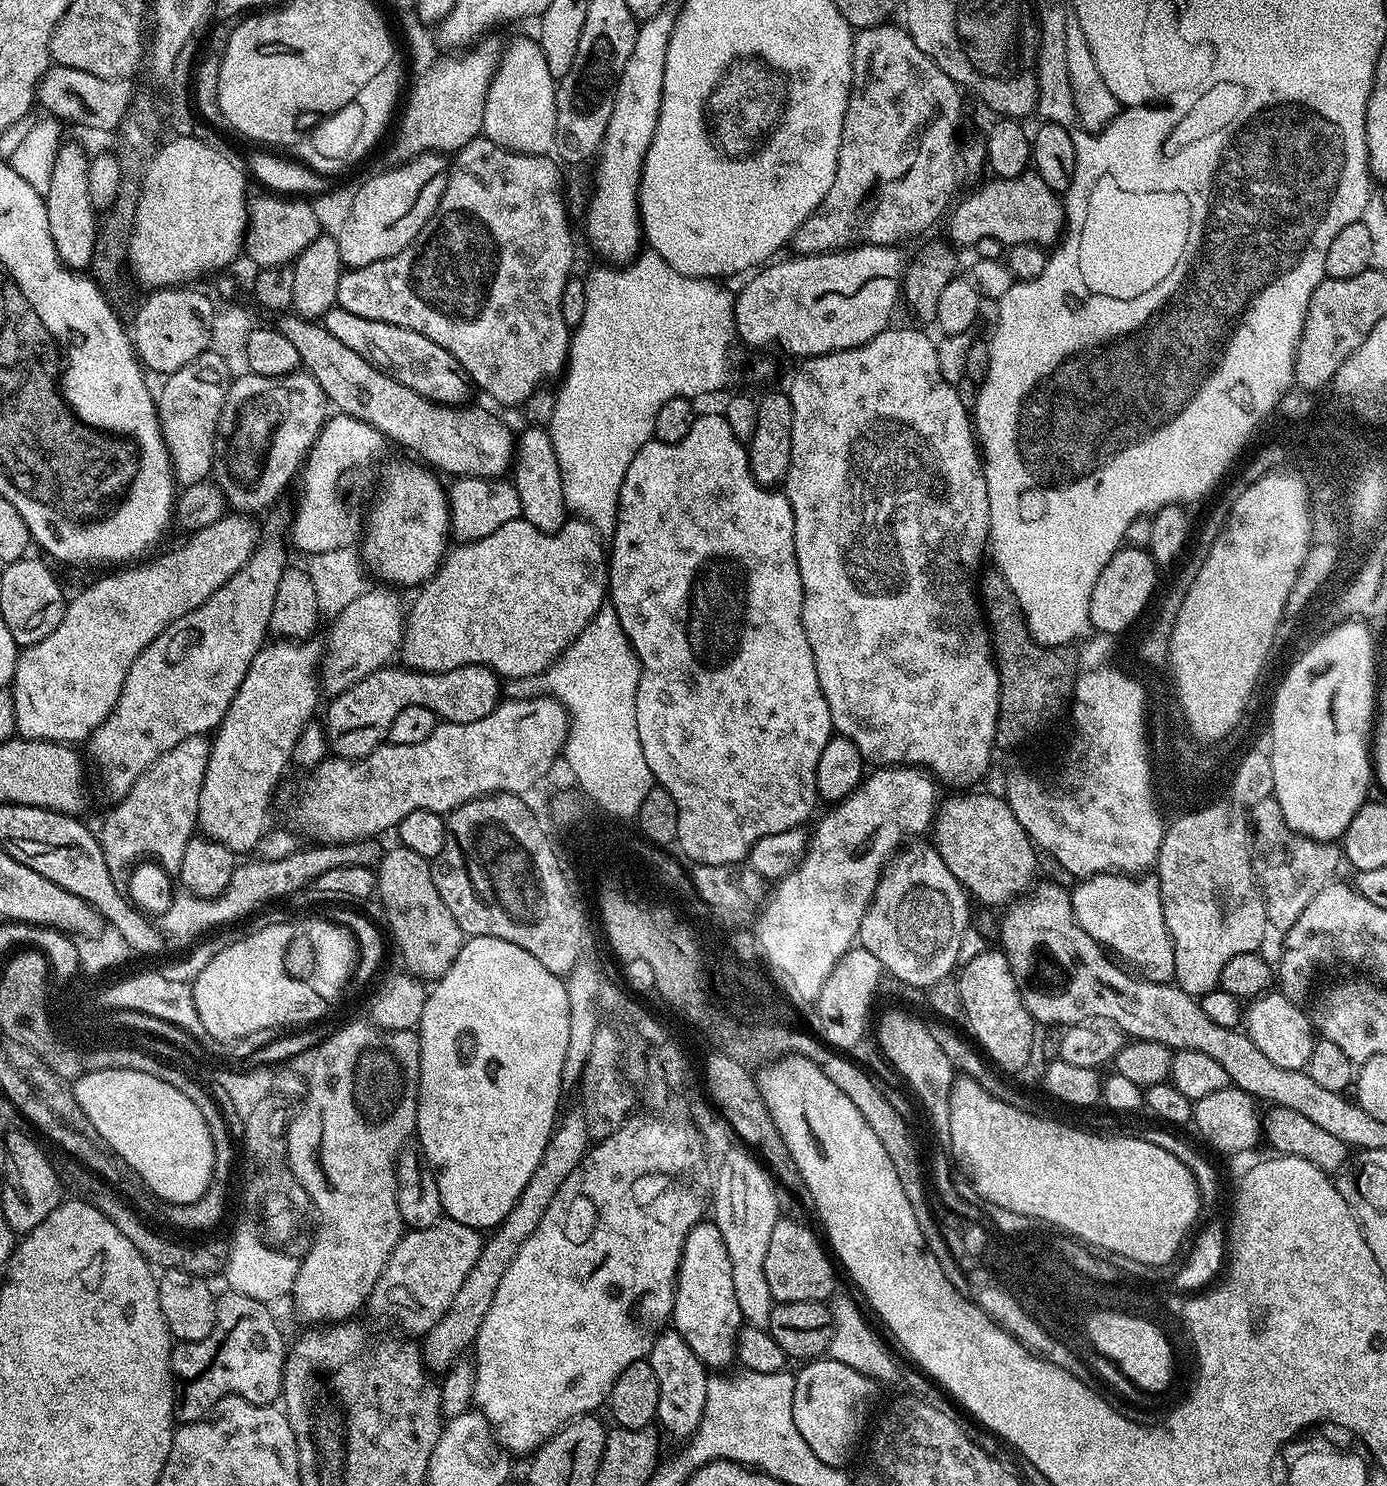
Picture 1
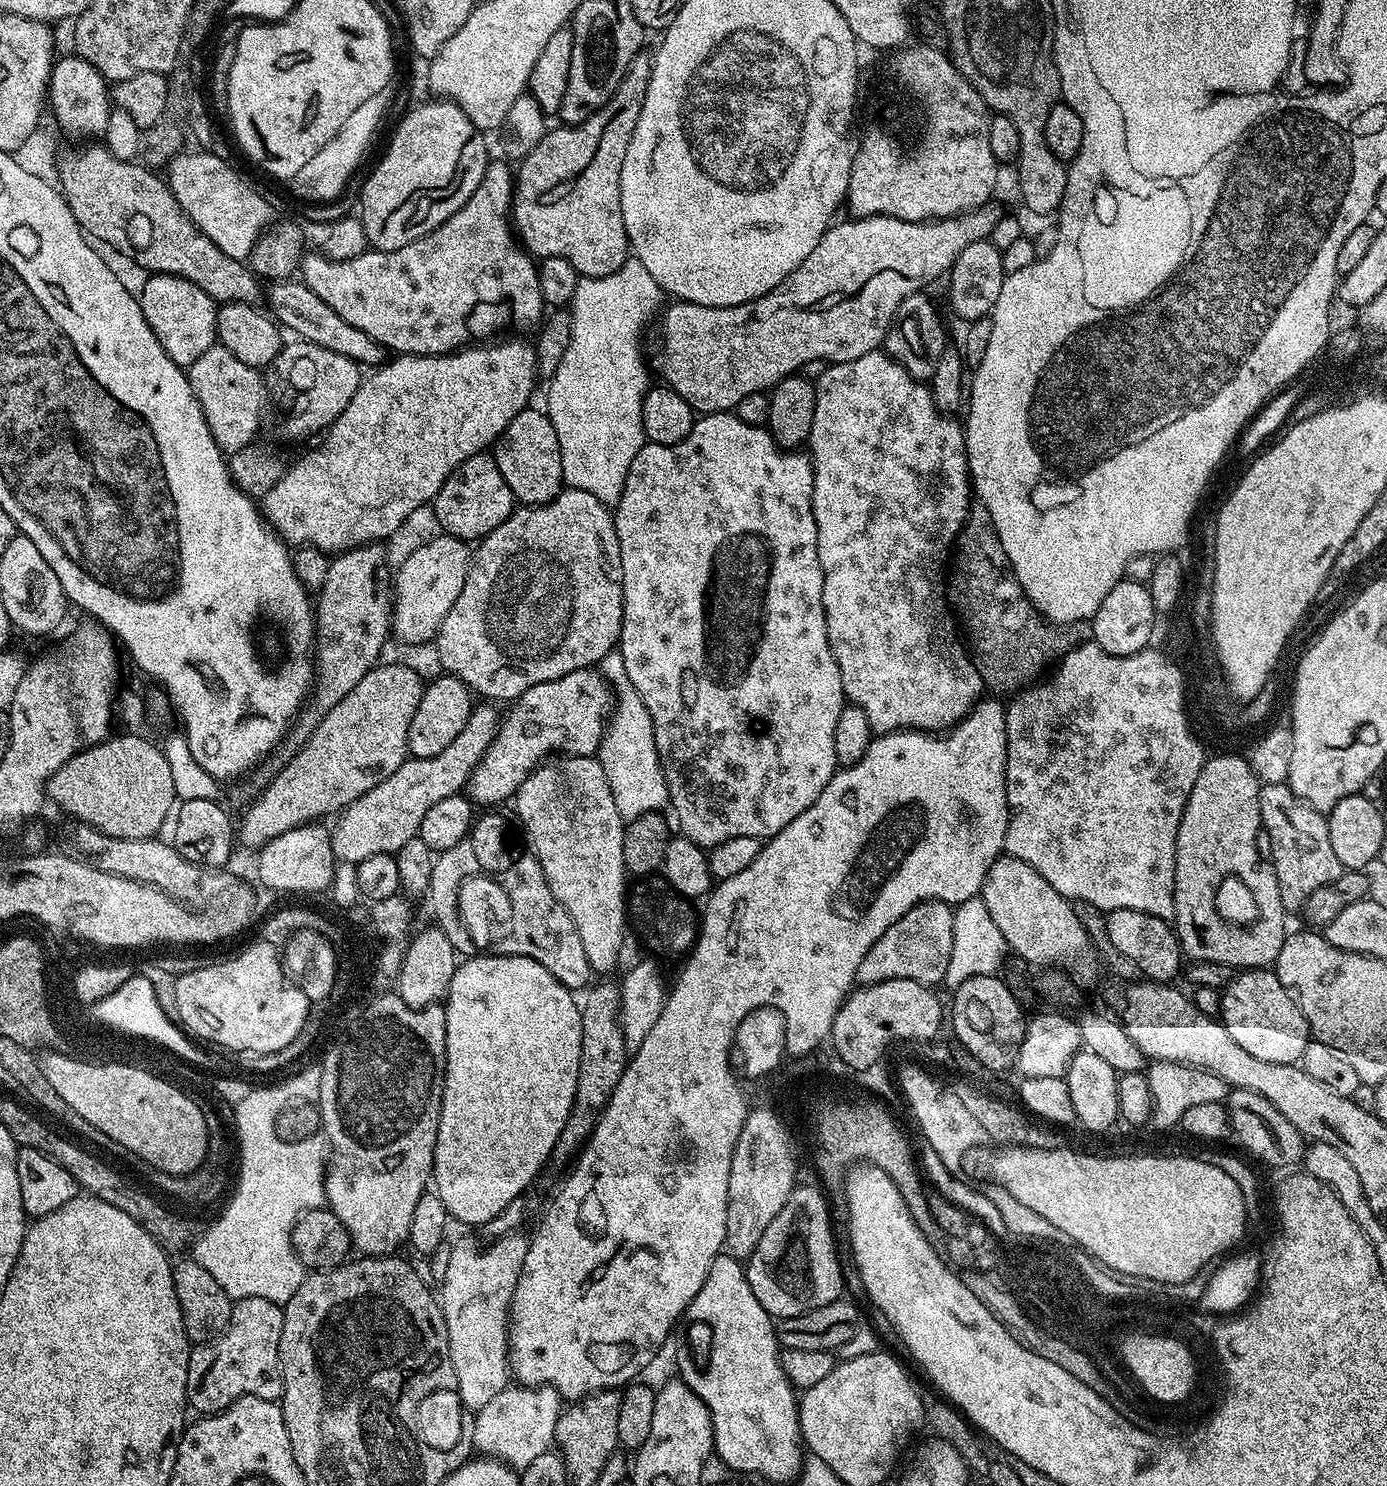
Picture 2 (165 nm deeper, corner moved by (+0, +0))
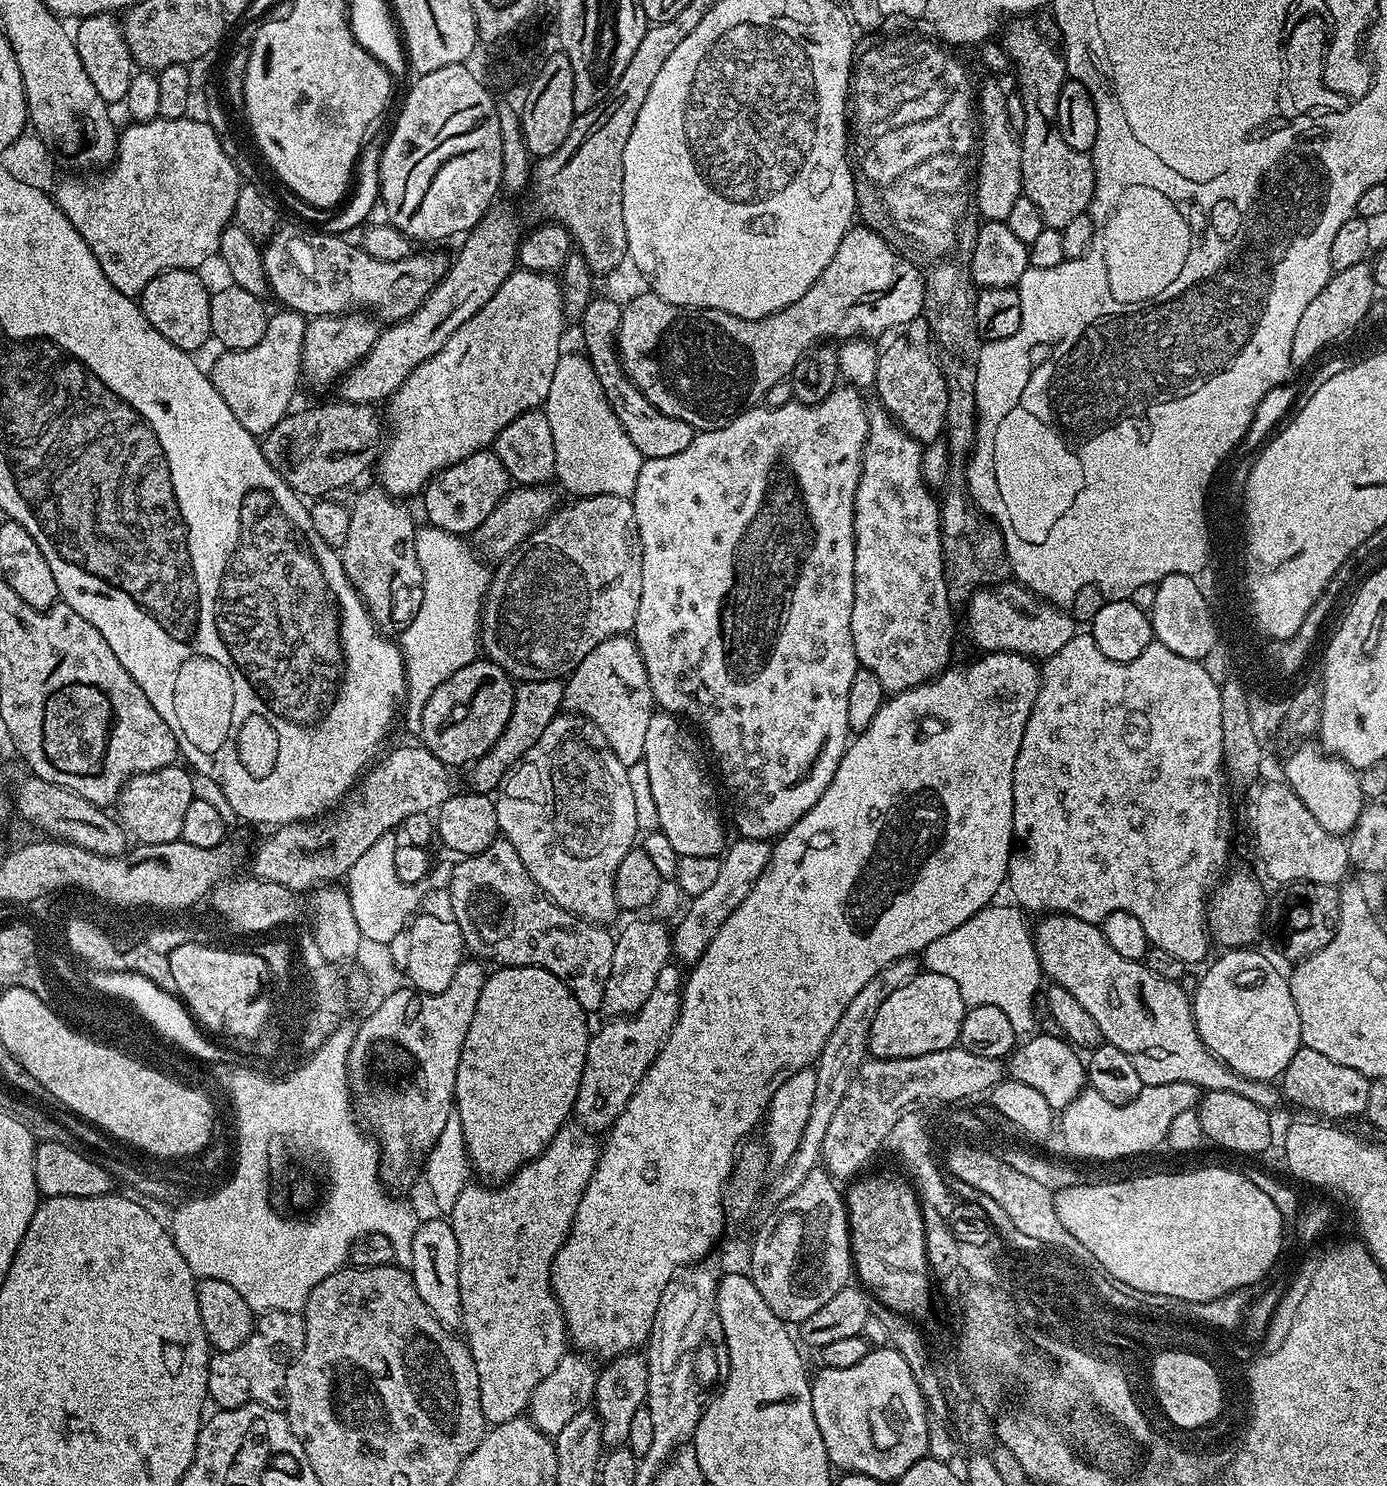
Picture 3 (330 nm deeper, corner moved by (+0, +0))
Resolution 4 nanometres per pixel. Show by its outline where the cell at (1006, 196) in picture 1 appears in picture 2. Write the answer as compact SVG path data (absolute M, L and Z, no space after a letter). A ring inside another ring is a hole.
M985 206L971 212L961 212L959 216L946 216L926 221L898 220L894 216L861 216L847 219L841 224L836 222L828 227L826 234L822 234L818 246L814 246L814 250L810 250L810 255L802 261L802 266L798 266L798 270L794 270L785 280L778 282L778 286L774 286L774 290L770 290L762 298L729 308L711 308L701 304L683 302L672 302L672 305L669 303L659 317L659 320L661 319L660 372L664 375L663 383L667 387L673 388L682 398L686 398L686 402L697 413L732 412L738 406L738 402L742 402L742 398L746 398L746 394L768 392L775 388L779 380L784 380L797 370L803 369L806 362L822 360L841 364L850 362L854 358L862 358L862 354L877 351L883 345L884 337L888 335L888 328L891 326L893 318L896 317L898 306L902 306L902 302L906 298L910 298L910 294L925 291L929 287L927 284L934 283L943 272L945 275L958 258L958 254L962 254L962 250L966 250L966 246L970 246L970 242L989 239L998 219L998 212L995 212L992 206Z

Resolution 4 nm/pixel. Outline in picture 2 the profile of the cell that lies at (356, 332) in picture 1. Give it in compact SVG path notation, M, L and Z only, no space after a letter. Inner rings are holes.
M289 278L269 283L266 288L266 300L267 296L267 311L281 329L288 331L289 328L293 337L309 340L326 350L334 350L334 354L342 354L361 366L376 366L385 359L385 349L381 348L378 342L374 342L370 334L362 334L358 326L350 326L346 318L342 318L333 308L326 306L326 302L322 302L322 298L318 298L318 294L314 294L314 290L310 290L299 279Z

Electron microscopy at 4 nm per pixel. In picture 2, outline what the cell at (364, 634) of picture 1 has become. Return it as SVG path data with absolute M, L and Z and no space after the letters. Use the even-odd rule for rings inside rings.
M441 534L432 542L426 543L414 551L394 572L394 603L392 606L392 622L390 632L404 644L424 644L435 637L440 624L450 614L450 606L458 602L458 594L462 594L462 586L466 582L466 574L470 563L470 548L465 541L456 536Z

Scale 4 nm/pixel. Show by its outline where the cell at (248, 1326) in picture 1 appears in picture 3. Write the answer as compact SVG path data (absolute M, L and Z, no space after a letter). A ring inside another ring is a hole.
M265 1312L238 1350L216 1352L208 1362L208 1395L217 1409L243 1404L265 1404L283 1409L286 1404L286 1374L304 1348L304 1317L298 1312Z

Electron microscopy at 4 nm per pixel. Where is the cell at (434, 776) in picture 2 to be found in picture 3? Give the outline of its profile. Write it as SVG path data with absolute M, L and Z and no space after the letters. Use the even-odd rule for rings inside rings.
M563 679L559 680L526 680L515 685L514 706L512 717L504 733L492 749L478 761L471 765L471 787L481 794L495 793L504 780L506 773L520 761L522 754L542 738L546 726L550 726L552 719L558 715L564 705Z

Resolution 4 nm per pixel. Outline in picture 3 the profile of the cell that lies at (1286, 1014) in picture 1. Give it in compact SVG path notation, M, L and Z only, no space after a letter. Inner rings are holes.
M1249 946L1221 951L1221 956L1216 961L1213 959L1203 969L1205 972L1199 973L1198 990L1190 999L1196 1029L1210 1051L1239 1076L1244 1076L1247 1080L1272 1082L1283 1077L1286 1066L1290 1066L1290 1058L1294 1058L1294 1054L1302 1047L1298 1006L1294 1006L1287 975L1283 971L1280 973L1262 953L1255 952L1256 950Z

